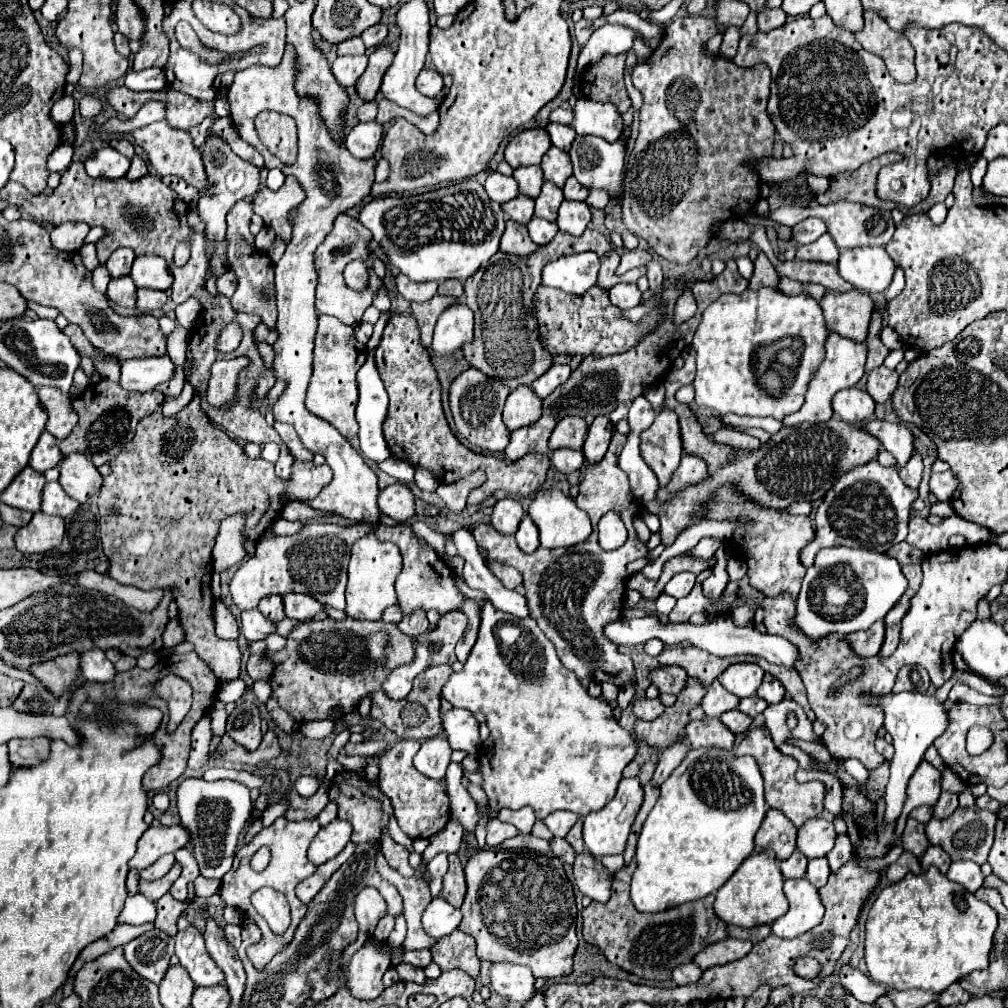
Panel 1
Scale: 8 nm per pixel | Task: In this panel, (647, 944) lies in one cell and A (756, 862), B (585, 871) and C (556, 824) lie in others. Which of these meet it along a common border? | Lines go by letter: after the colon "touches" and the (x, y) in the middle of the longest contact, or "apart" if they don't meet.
A: touches (715, 911)
B: touches (610, 893)
C: apart

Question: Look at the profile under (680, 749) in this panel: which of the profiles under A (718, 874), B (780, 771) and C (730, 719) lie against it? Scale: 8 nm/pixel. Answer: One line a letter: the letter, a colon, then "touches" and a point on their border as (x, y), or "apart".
A: touches (675, 768)
B: apart
C: apart

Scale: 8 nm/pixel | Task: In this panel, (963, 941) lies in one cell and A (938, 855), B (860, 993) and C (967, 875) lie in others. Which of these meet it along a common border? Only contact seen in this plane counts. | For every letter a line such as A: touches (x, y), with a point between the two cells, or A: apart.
A: touches (936, 867)
B: touches (877, 982)
C: touches (959, 884)

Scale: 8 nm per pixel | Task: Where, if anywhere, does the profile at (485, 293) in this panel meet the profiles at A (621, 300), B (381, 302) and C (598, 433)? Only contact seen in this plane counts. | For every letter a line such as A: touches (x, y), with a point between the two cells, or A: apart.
A: touches (621, 282)
B: apart
C: apart

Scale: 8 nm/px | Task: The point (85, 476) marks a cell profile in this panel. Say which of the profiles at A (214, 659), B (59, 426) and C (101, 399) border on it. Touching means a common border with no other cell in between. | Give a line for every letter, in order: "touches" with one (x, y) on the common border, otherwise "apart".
A: touches (99, 489)
B: apart
C: touches (85, 456)

